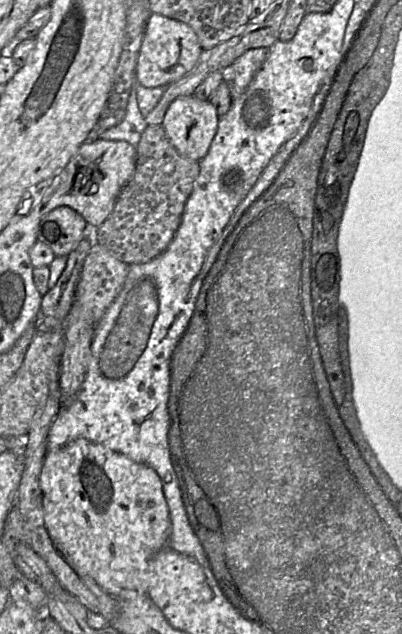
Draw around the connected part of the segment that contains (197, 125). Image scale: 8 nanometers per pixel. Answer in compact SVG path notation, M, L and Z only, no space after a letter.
M191 94L178 97L170 104L161 126L182 156L200 161L207 153L215 136L218 121L217 109L210 100L200 100Z

